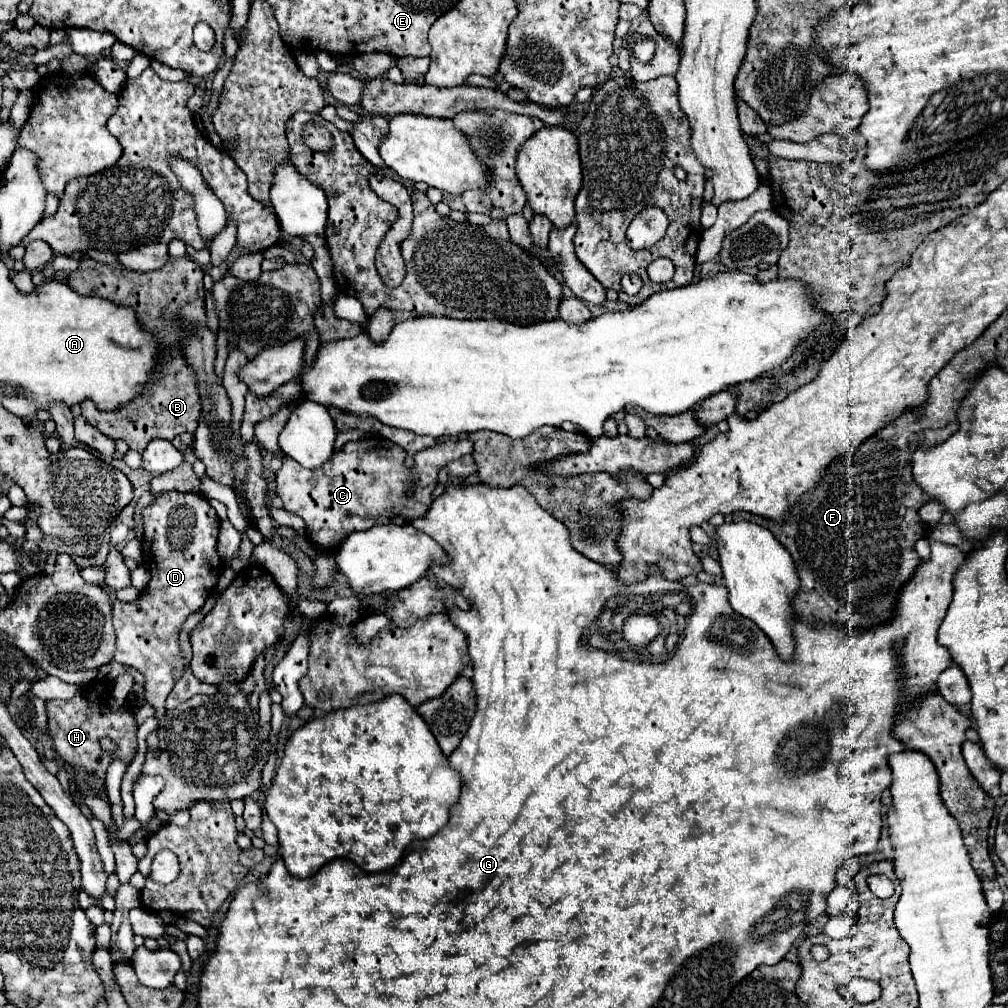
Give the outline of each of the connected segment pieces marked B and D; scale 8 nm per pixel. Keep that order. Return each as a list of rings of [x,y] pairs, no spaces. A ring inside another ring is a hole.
[[[182,256],[182,258],[170,258],[168,264],[164,264],[164,268],[156,270],[156,272],[132,272],[126,270],[120,264],[102,264],[96,262],[92,258],[84,258],[78,266],[76,272],[68,274],[68,284],[84,296],[102,296],[112,300],[118,306],[132,306],[138,314],[140,324],[144,324],[146,330],[150,330],[152,334],[156,334],[158,342],[160,342],[160,356],[164,356],[164,360],[160,362],[158,370],[154,372],[154,382],[148,384],[142,392],[142,396],[138,396],[136,400],[128,402],[124,408],[116,410],[116,412],[96,412],[96,406],[86,400],[82,406],[82,416],[88,420],[88,424],[92,424],[98,432],[102,432],[104,436],[112,438],[112,440],[124,440],[130,450],[136,452],[144,452],[144,448],[148,446],[150,440],[154,438],[164,438],[164,440],[172,440],[174,436],[182,434],[182,432],[190,432],[194,434],[198,418],[200,418],[200,396],[198,396],[198,388],[196,388],[196,378],[194,372],[188,368],[186,358],[182,354],[182,340],[188,334],[188,330],[184,326],[188,324],[206,324],[206,310],[204,310],[204,284],[202,284],[202,268],[190,258],[190,256]]]
[[[162,492],[158,494],[152,504],[148,504],[142,510],[144,516],[144,538],[142,538],[142,552],[144,552],[144,566],[150,570],[152,580],[150,584],[140,592],[138,600],[122,602],[118,599],[113,604],[113,626],[116,628],[116,654],[114,660],[136,668],[144,676],[144,688],[146,688],[146,702],[156,708],[156,718],[164,716],[166,708],[164,702],[178,682],[178,678],[186,670],[186,660],[182,656],[182,648],[178,642],[178,636],[182,632],[182,624],[186,618],[194,612],[200,612],[206,598],[216,588],[216,580],[222,574],[222,558],[216,550],[216,538],[218,538],[218,526],[220,520],[216,516],[216,510],[206,502],[202,494],[194,492]]]

